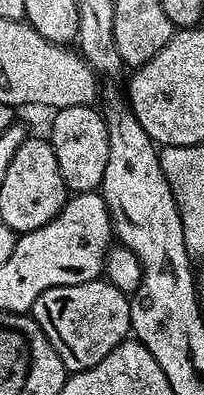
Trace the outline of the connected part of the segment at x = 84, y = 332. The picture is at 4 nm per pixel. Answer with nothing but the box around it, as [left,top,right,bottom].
[31,278,130,372]

